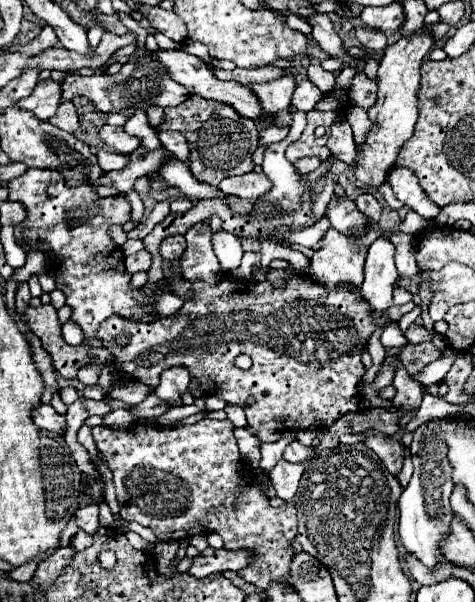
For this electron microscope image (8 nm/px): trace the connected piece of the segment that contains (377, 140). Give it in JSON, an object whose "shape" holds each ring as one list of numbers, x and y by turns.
{"shape":[[421,28,417,36,401,36,395,44,385,48,383,62,379,64,379,92,377,102,371,110,367,110,373,128,367,134,365,144,357,146,357,166,355,176,365,186,381,186,389,174,389,170,395,166,397,152,401,144,413,136,413,126,417,122,417,90,419,90,419,70,423,64,423,56,433,48,435,40,427,28]]}

